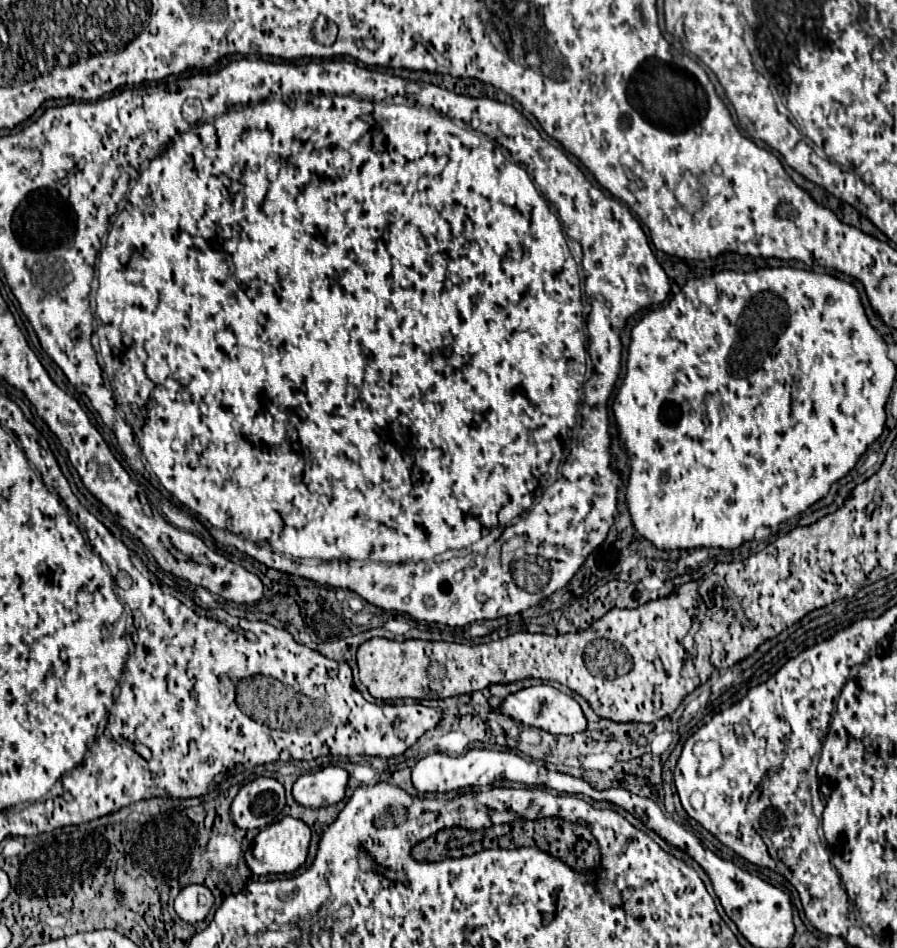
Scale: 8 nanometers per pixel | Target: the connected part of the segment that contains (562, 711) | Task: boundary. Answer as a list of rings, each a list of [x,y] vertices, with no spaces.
[[[536,685],[536,687],[528,687],[522,689],[514,695],[510,695],[508,699],[504,699],[500,703],[500,711],[516,721],[522,721],[524,725],[530,727],[538,727],[544,729],[548,733],[554,735],[574,735],[574,733],[584,733],[586,731],[586,715],[582,713],[582,707],[578,705],[578,701],[558,689],[554,689],[552,685]]]

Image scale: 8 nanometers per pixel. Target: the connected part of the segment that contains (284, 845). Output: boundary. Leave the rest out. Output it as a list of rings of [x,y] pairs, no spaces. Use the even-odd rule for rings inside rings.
[[[284,817],[282,821],[262,829],[250,849],[244,853],[244,859],[248,869],[254,875],[274,875],[274,873],[292,873],[296,871],[308,855],[308,843],[310,843],[310,827],[294,817]]]

